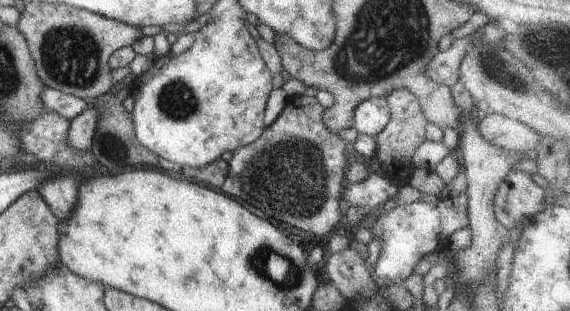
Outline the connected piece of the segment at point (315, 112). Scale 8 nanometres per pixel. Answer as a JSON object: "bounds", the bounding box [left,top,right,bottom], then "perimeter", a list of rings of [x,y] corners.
{"bounds":[218,95,349,236],"perimeter":[[[296,95],[290,98],[280,116],[272,124],[263,128],[258,140],[233,151],[229,164],[229,173],[218,190],[233,199],[254,206],[254,210],[262,210],[260,214],[288,226],[300,228],[314,236],[324,236],[335,230],[340,222],[341,192],[346,184],[346,155],[349,147],[333,133],[323,120],[323,106],[316,97]]]}

